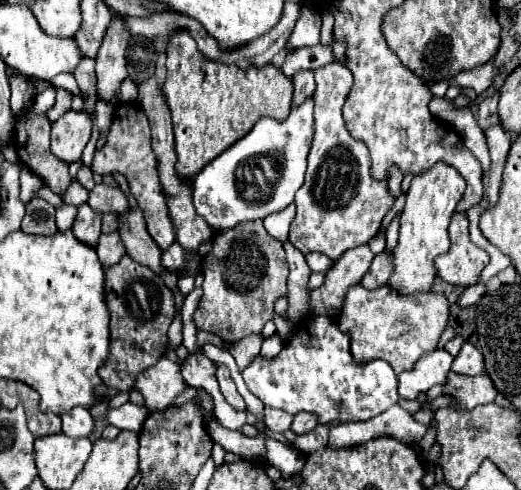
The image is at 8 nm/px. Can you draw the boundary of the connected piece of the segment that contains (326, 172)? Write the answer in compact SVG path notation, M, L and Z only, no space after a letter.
M342 62L316 69L316 135L308 155L306 181L296 193L296 217L290 225L290 241L302 251L320 251L330 259L338 259L344 251L368 243L382 225L386 213L394 207L396 197L388 189L386 179L374 179L370 173L370 151L366 143L354 139L342 117L342 107L352 89L354 75Z

